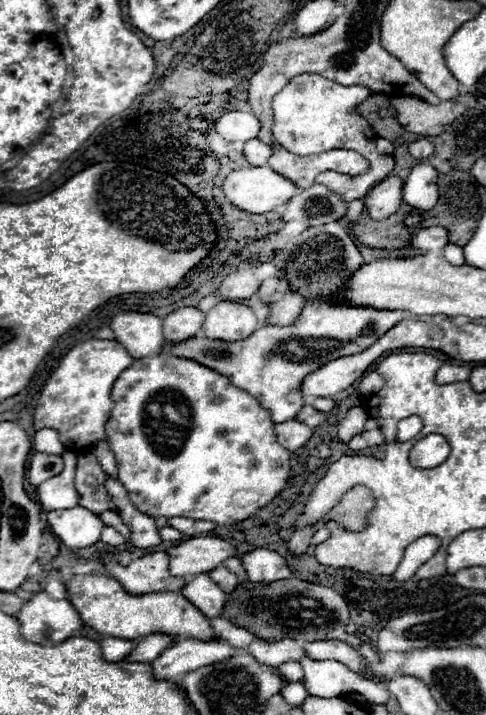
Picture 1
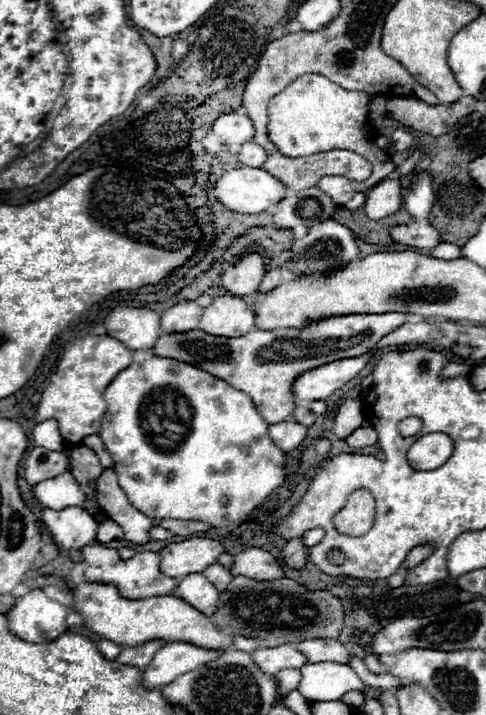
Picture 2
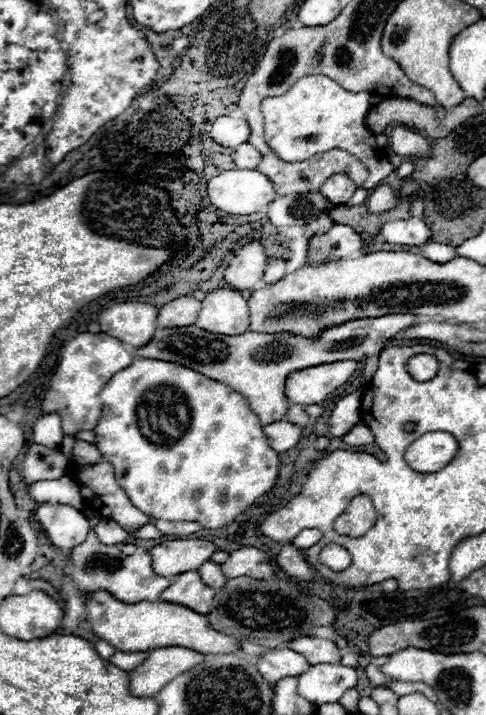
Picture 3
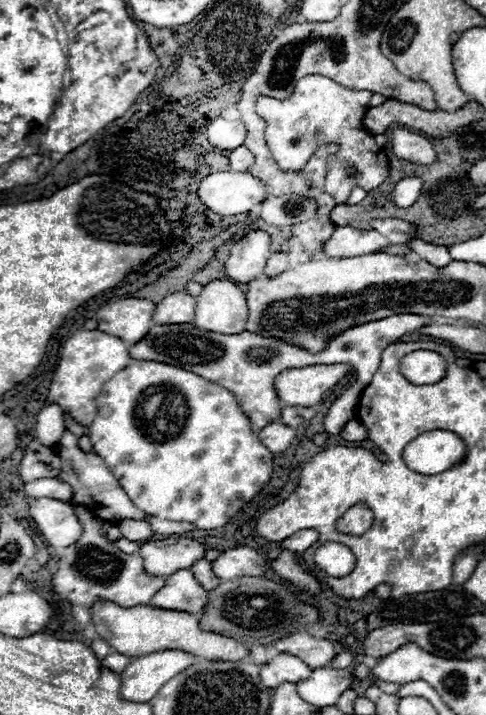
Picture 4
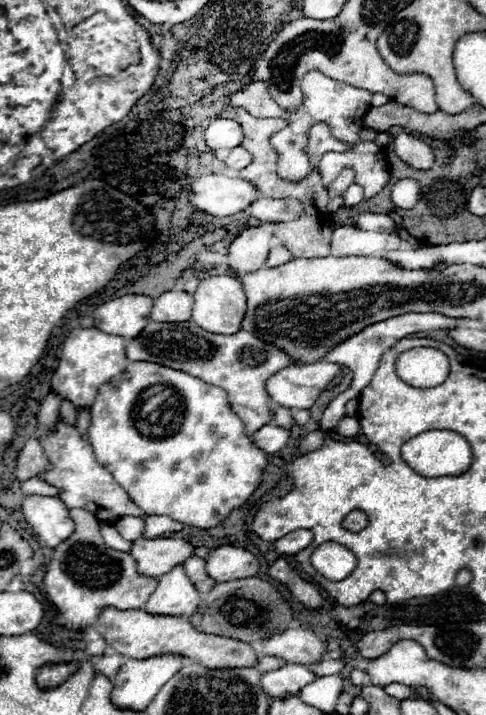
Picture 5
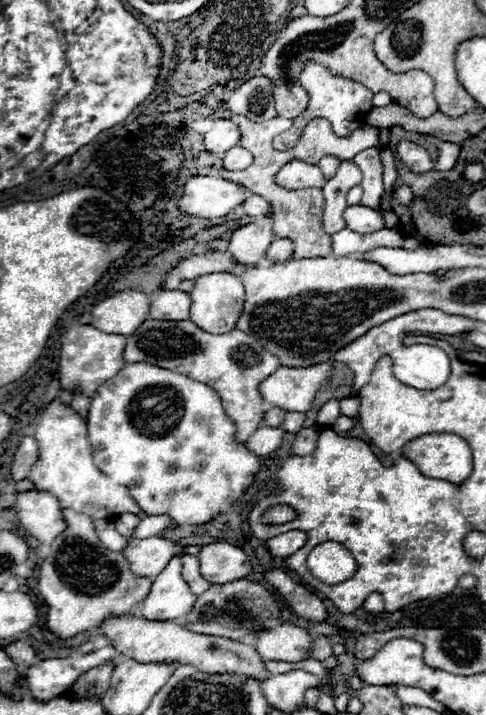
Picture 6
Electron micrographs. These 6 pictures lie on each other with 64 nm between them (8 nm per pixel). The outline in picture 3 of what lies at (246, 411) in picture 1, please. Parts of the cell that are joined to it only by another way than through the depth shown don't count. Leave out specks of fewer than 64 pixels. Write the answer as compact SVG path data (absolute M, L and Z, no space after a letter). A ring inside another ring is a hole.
M154 358L134 360L128 368L124 368L124 372L118 372L116 376L112 376L112 380L108 380L108 384L104 386L104 392L100 392L100 398L104 402L104 410L102 410L102 416L94 430L96 448L102 452L106 462L112 464L114 476L116 476L118 484L124 488L124 492L128 494L130 502L152 518L162 518L162 520L172 520L172 522L200 522L204 528L222 528L222 526L234 522L236 516L240 516L260 496L264 496L270 488L274 488L274 484L278 480L280 456L276 450L272 450L268 446L268 440L264 436L264 426L260 424L258 416L250 410L248 400L242 394L238 394L236 390L228 388L226 384L216 382L192 368L172 364L166 360L154 360Z

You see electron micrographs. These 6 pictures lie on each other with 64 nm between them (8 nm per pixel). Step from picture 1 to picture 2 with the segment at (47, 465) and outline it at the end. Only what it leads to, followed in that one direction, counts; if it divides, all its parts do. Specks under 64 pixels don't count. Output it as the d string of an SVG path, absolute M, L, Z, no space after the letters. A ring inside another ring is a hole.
M32 448L24 460L24 478L28 484L38 484L42 480L60 476L68 468L68 458L64 452L50 452L46 448Z

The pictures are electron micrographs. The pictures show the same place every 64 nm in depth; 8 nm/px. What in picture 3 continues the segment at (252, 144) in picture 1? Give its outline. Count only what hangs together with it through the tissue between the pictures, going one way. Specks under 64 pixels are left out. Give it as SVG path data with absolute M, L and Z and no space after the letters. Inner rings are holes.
M240 144L234 152L234 164L236 168L256 168L262 160L262 154L252 144Z

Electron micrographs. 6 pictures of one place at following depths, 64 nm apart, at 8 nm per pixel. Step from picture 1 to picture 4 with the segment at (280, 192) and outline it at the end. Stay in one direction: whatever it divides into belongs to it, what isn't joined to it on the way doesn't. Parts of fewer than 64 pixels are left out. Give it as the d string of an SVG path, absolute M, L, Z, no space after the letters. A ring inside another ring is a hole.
M214 172L200 182L200 200L222 216L252 212L258 208L268 190L256 176L248 172Z

